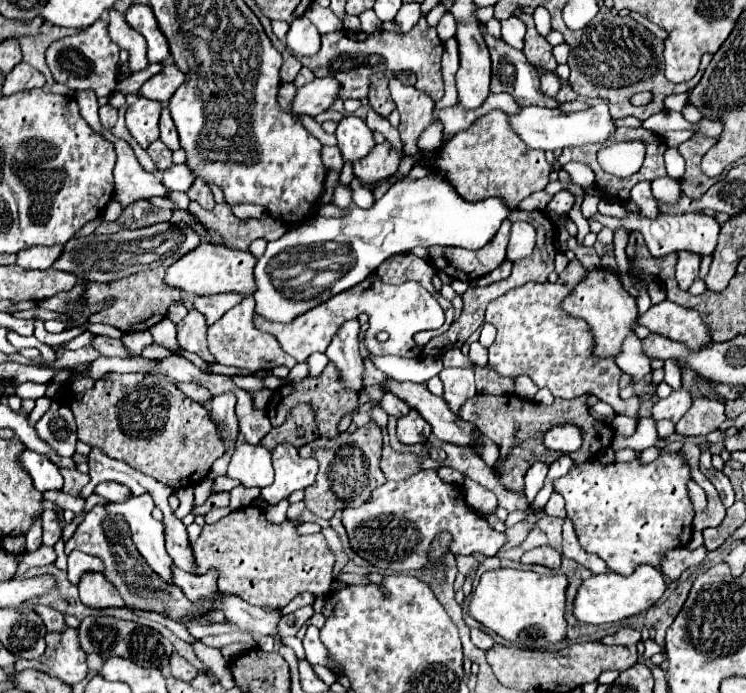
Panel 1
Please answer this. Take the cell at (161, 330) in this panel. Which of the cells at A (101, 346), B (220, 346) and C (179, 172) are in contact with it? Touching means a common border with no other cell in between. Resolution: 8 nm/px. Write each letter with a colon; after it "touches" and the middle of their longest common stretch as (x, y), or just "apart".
A: apart
B: apart
C: apart

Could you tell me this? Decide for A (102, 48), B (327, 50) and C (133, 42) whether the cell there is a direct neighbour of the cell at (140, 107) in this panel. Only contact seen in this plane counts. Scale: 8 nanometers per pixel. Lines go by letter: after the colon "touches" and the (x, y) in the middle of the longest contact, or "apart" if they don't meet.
A: apart
B: apart
C: apart

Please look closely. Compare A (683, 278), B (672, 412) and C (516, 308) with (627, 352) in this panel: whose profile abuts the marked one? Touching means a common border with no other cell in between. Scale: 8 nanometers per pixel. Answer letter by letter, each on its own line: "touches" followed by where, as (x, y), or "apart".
A: apart
B: apart
C: touches (617, 366)

